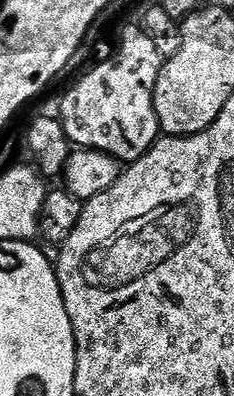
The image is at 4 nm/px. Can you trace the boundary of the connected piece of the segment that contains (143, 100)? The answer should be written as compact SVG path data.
M136 25L126 28L120 48L65 93L58 118L66 129L68 142L80 149L113 155L124 165L140 160L161 134L152 94L165 62L143 29Z

